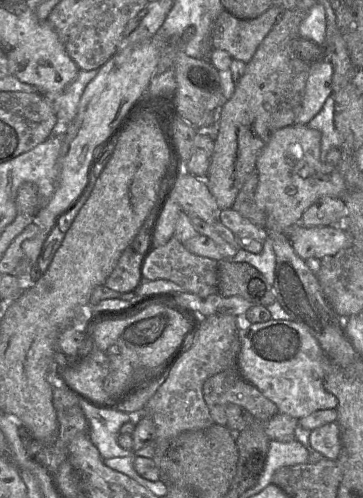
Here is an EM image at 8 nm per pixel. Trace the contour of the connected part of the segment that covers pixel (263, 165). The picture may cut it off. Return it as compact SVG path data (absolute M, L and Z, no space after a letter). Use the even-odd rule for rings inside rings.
M290 125L273 131L262 149L256 162L258 185L255 201L266 214L267 231L288 231L300 224L303 213L318 199L329 196L343 198L346 185L343 177L335 166L328 164L321 157L321 133L307 125Z

